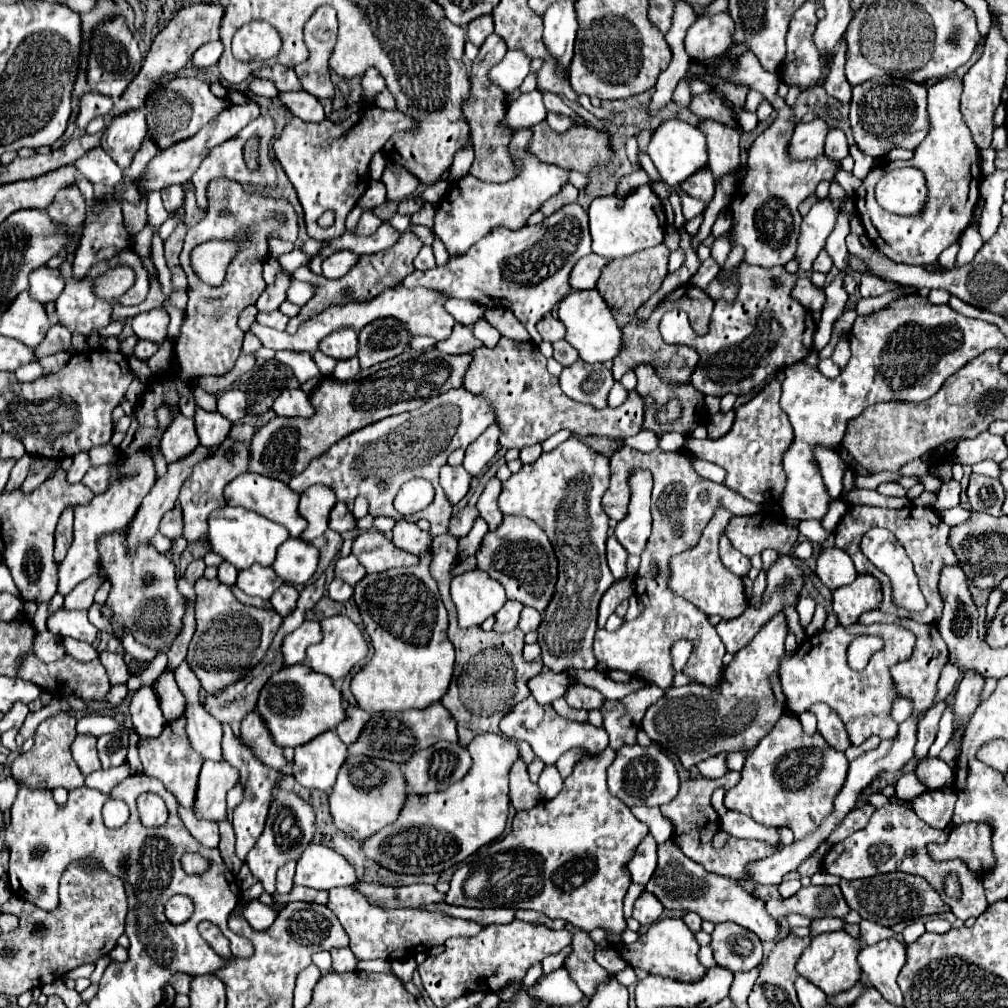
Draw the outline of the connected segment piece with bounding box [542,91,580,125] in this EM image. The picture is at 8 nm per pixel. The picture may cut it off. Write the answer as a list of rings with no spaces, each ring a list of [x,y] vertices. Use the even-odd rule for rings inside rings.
[[[542,91],[542,99],[544,99],[544,105],[546,105],[548,113],[562,113],[562,115],[568,115],[568,117],[576,117],[576,125],[580,123],[580,117],[558,95]]]

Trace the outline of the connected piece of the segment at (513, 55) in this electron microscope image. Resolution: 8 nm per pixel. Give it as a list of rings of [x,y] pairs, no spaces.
[[[508,51],[506,57],[488,71],[488,79],[502,91],[514,91],[530,73],[530,59],[522,51]]]

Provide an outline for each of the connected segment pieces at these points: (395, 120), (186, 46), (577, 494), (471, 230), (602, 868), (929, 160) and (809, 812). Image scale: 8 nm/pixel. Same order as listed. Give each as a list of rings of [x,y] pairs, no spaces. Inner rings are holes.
[[[376,105],[360,107],[352,117],[338,125],[328,119],[322,119],[318,123],[302,121],[290,109],[286,109],[286,113],[286,125],[276,137],[274,155],[280,161],[290,183],[294,185],[298,199],[304,207],[308,235],[320,241],[334,239],[346,231],[344,219],[348,211],[358,203],[360,195],[366,191],[366,185],[370,181],[370,157],[384,147],[390,135],[412,127],[412,117],[400,111],[384,111]],[[326,211],[334,211],[334,223],[324,229],[318,225],[318,219]]]
[[[192,3],[182,7],[168,23],[166,27],[156,35],[156,39],[152,41],[152,47],[142,63],[140,73],[134,77],[134,83],[130,83],[130,87],[124,91],[122,97],[118,97],[114,101],[110,119],[114,119],[114,115],[124,115],[126,111],[136,111],[142,109],[146,105],[146,99],[150,95],[150,91],[154,91],[156,87],[156,79],[158,75],[174,75],[176,71],[180,71],[182,67],[186,67],[186,63],[192,59],[192,53],[208,43],[208,41],[220,41],[220,23],[222,23],[222,15],[224,15],[224,5],[222,3]]]
[[[570,437],[502,483],[504,487],[498,499],[500,511],[504,515],[532,519],[548,535],[558,559],[554,595],[538,627],[544,667],[558,673],[566,669],[594,669],[596,665],[592,641],[596,633],[598,603],[614,583],[606,563],[608,515],[600,505],[602,495],[608,489],[608,479],[608,457],[586,447],[578,437]]]
[[[530,127],[516,129],[510,139],[510,155],[518,163],[518,175],[506,183],[484,183],[474,179],[474,175],[466,175],[452,183],[448,195],[438,203],[434,231],[446,245],[450,255],[460,255],[462,251],[470,249],[478,239],[482,239],[492,227],[506,227],[506,229],[520,229],[524,227],[526,219],[542,207],[542,203],[556,195],[560,187],[568,181],[568,171],[556,165],[546,165],[540,159],[530,155]]]
[[[606,747],[606,751],[602,751],[602,753],[598,753],[598,755],[582,755],[580,763],[574,767],[572,775],[564,779],[564,787],[562,787],[562,791],[560,791],[554,799],[542,801],[542,803],[538,803],[538,807],[532,807],[530,811],[518,811],[518,813],[514,815],[514,821],[512,821],[512,831],[510,831],[502,841],[490,843],[490,845],[484,849],[484,853],[482,853],[482,851],[476,853],[476,855],[470,859],[470,863],[466,861],[466,863],[462,863],[462,865],[456,869],[456,873],[452,875],[452,881],[450,881],[450,891],[446,893],[446,899],[444,899],[444,901],[450,903],[450,905],[456,905],[456,907],[534,909],[534,911],[540,911],[540,913],[544,913],[544,915],[548,915],[548,917],[552,917],[552,919],[560,917],[560,919],[572,923],[572,925],[576,925],[576,927],[580,927],[580,929],[584,929],[584,931],[592,931],[592,929],[602,927],[602,929],[608,931],[608,941],[610,941],[610,943],[620,943],[618,935],[626,929],[626,921],[624,921],[624,915],[622,915],[622,899],[624,899],[624,893],[626,893],[626,889],[628,889],[628,885],[630,885],[630,873],[626,871],[626,865],[628,865],[628,861],[634,857],[634,851],[636,851],[638,843],[646,837],[648,827],[646,827],[644,823],[640,823],[640,821],[632,815],[632,811],[630,811],[620,799],[616,799],[614,795],[610,795],[610,791],[608,791],[608,785],[606,785],[606,769],[610,767],[610,761],[614,761],[614,755],[616,755],[616,753],[614,753],[610,747]]]
[[[950,75],[928,87],[928,119],[930,119],[930,131],[920,147],[914,151],[914,159],[910,161],[890,161],[886,165],[880,165],[868,173],[868,177],[862,181],[862,187],[856,191],[856,209],[860,215],[860,221],[868,229],[870,237],[874,237],[874,245],[888,255],[896,263],[906,265],[928,265],[936,263],[938,255],[958,241],[962,231],[972,221],[972,211],[978,203],[978,179],[972,177],[972,173],[980,171],[980,153],[978,147],[972,141],[970,129],[962,121],[960,115],[960,95],[962,95],[962,79]],[[896,167],[918,167],[924,171],[928,181],[928,205],[922,215],[902,216],[884,211],[880,205],[876,205],[874,199],[874,187],[878,179],[896,169]],[[930,205],[936,205],[938,215],[930,215]],[[918,231],[930,231],[930,235],[918,235]]]
[[[782,715],[778,723],[774,725],[774,729],[748,755],[746,765],[742,767],[742,779],[734,789],[726,791],[724,805],[730,811],[740,811],[754,817],[762,825],[770,825],[770,827],[786,825],[794,831],[794,839],[802,839],[810,835],[810,831],[814,831],[814,827],[818,827],[818,823],[822,823],[826,815],[832,815],[834,795],[838,795],[838,791],[842,789],[842,783],[846,781],[846,767],[850,767],[846,755],[840,751],[834,751],[822,739],[822,735],[816,733],[814,737],[810,737],[802,729],[798,717]]]

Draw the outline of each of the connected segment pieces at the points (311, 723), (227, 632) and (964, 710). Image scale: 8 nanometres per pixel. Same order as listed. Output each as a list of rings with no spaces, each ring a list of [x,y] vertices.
[[[306,663],[276,671],[260,691],[256,711],[278,747],[304,745],[316,735],[334,729],[344,719],[340,691],[332,685],[330,677],[312,671]]]
[[[218,579],[196,581],[196,633],[190,641],[186,663],[196,673],[204,691],[220,691],[230,683],[242,679],[254,665],[260,663],[270,647],[282,617],[274,609],[252,607],[240,603],[228,585]]]
[[[966,671],[954,695],[954,713],[956,713],[954,723],[958,721],[962,721],[964,725],[968,723],[970,715],[978,707],[978,695],[982,687],[984,687],[984,677],[978,675],[978,671]]]

